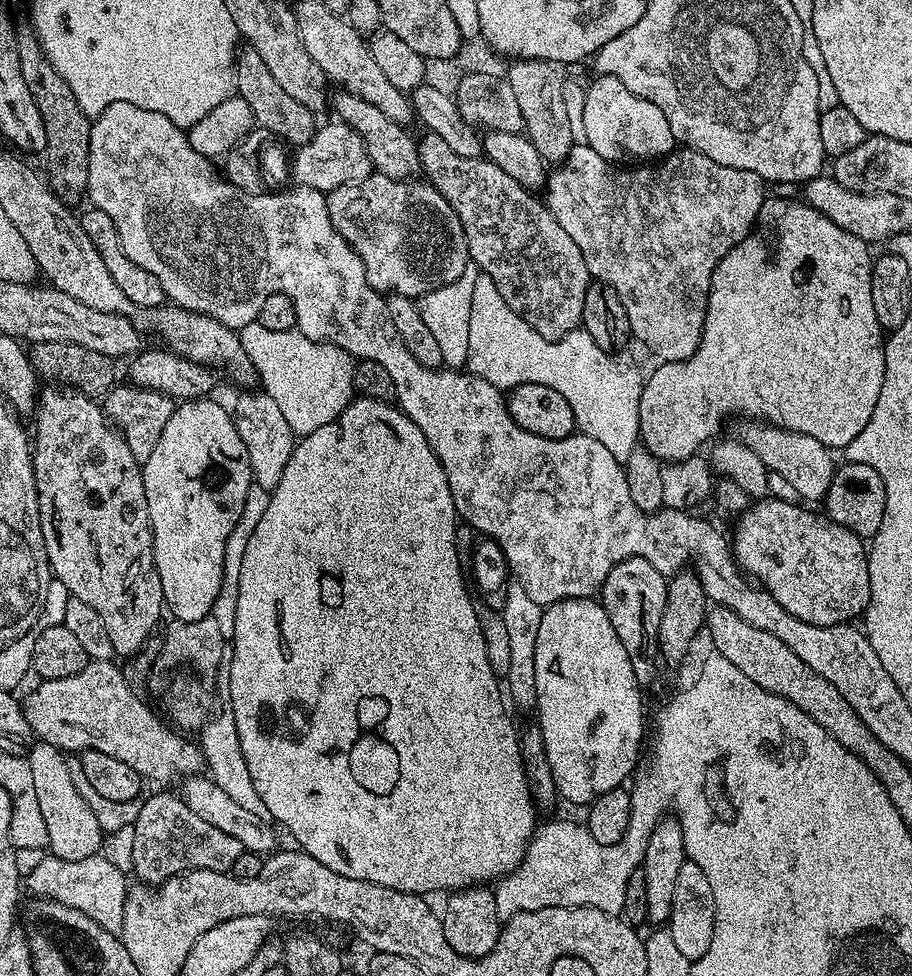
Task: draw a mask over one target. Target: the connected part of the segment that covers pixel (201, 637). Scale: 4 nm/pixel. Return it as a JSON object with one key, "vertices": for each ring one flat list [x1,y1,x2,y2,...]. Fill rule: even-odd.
{"vertices":[[211,615,198,622,177,620,169,625,169,628,163,629,162,650,156,653,152,662,152,692,160,703,159,711,166,717,169,725,185,733,195,733,211,718,218,704,216,683,220,664,226,659,226,637,222,630,218,630,218,622,214,622]]}

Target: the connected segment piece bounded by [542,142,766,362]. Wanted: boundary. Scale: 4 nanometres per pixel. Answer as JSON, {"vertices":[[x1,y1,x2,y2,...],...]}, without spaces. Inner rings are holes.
{"vertices":[[576,142,563,163,551,169,542,199,554,214,558,226,562,226,562,230,566,230,566,234,570,234,570,238,574,238,578,250,582,250,582,258,586,258,586,270,589,277,593,281,609,284,617,291,619,301,626,310,629,330,635,342,637,340,638,343,645,344,657,356,655,359,663,362,666,360,690,360,694,350,698,350,704,323,708,320,706,306,710,294,710,278,720,259,734,245,742,242,742,238,750,235,758,218,758,210,766,199,764,188,766,188,766,182,758,174,754,174,750,170,734,170,734,166,722,166,718,162,713,162,711,158,706,158,706,154,698,154,693,148,681,147,679,150,673,150,659,162,652,162,647,166,621,166,619,163,602,158,602,154,594,154,590,145]]}

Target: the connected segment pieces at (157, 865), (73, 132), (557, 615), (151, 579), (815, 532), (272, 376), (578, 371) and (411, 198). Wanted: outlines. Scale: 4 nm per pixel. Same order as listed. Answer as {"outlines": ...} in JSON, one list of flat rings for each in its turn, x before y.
{"outlines":[[[156,790,152,797,141,803,140,813,134,830,132,872,139,883,155,886,164,883,181,872,192,872,196,868,228,872,242,851,238,838,222,834,218,826,210,826,203,818,198,818,190,806,179,795,171,796,168,790]],[[24,22,17,25,15,33,19,69,22,70,23,81,34,98,34,104,38,106,46,130,43,151,48,152,48,162,44,169,48,187,65,204,74,206,87,195,90,130,93,127,91,117,82,110,69,84,62,82,62,76,54,70,35,29]],[[592,598,582,600,559,600,557,604,549,604,543,609,542,622,538,622,538,638,534,646,535,681,537,683,536,707,538,727,544,739,544,757,550,762,550,774,554,774,556,790,561,801,569,800,572,804,587,806,602,794,621,787,624,779,637,771,636,759,640,756,640,742,644,738,644,700,640,697,642,685,636,679,636,671,630,662,630,654,626,654,626,646,622,638,614,634,614,626,610,626,610,618,606,618,604,605]],[[48,386,39,393,38,407,34,413,36,419,36,432,34,428,34,447,32,449,32,465,34,466,34,478,36,479,36,493,38,494,38,510,40,511,40,525,44,535,44,545,48,555,48,567,51,575,66,586,69,596,82,598,89,606,94,606,94,611,102,618,106,625,106,634,110,634,110,642,114,646,116,656,132,656,139,653,148,641,151,632,157,631,160,620,160,608,165,607,164,595,162,594,162,582,158,578,158,570,152,553,152,527,148,517,146,506,146,490,144,489,144,473,141,461,130,454,130,446,126,446,124,436,117,430,104,414,104,409,89,396,83,396,81,392,71,391,63,386]],[[757,499,755,503,739,513,737,520,740,521,737,522,736,529,733,530,732,534,730,533,732,557,744,575,768,591,773,596,774,601,778,602,779,606,782,606,783,610,789,611,795,618,800,618,802,622,812,623,814,626,828,627,855,621,857,618,863,617,864,613,867,612,868,603,870,602,870,570,868,569,868,554,865,541,861,537,854,535,850,530,846,530,846,526,838,526,838,522,834,522,827,514,821,514,819,511,817,511,818,513,811,512,808,508,811,507,790,500]],[[257,322,239,329,239,333,242,348,246,350,250,362,256,370,259,385,266,395,274,398,274,403,282,409,286,423,290,425,290,430,297,437,314,434,314,430,334,422,352,403,356,392,354,374,357,361,346,350,333,344,319,344,317,340,306,338,306,334,302,334,298,330,281,330,276,333]],[[481,275,474,278,474,298,470,298,470,342,468,343,467,371,478,378,486,378,494,387,501,390,517,388,519,384,537,384,550,386,550,390,558,390,566,402,570,402,570,410,574,410,577,429,583,435,594,438,594,442,602,442,610,454,621,462,630,458,630,454,638,447,638,406,642,399,642,372,628,360,614,360,613,353,602,350,590,334,577,330,560,337,559,340,547,340,538,330,534,330,525,320,498,294,498,286,494,286,494,278]],[[373,174,353,184,338,186,333,192,327,193,327,197,330,222,334,222,334,230,338,230,338,234,342,234,342,238,346,238,346,242,352,247,352,253,364,263,366,282,370,282,372,289,378,293,410,296,413,298,422,297,430,290,438,290,438,286,446,286,450,282,454,282,454,278,458,278,462,274,462,270,466,270,466,266,470,262,466,234,462,230,462,222,458,222,458,214,454,214,454,206,450,206,450,202,446,202,446,198,442,198,439,190,423,179,395,180,394,178]]]}

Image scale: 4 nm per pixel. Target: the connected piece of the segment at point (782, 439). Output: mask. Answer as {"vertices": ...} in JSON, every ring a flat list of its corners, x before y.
{"vertices":[[753,420,747,421,745,424,747,425,742,430,740,441,760,458,768,471,778,472,788,484,794,487,801,501,823,501,836,469,836,461,834,462,832,458,831,449,816,438,798,434,797,431,788,431,774,424]]}

